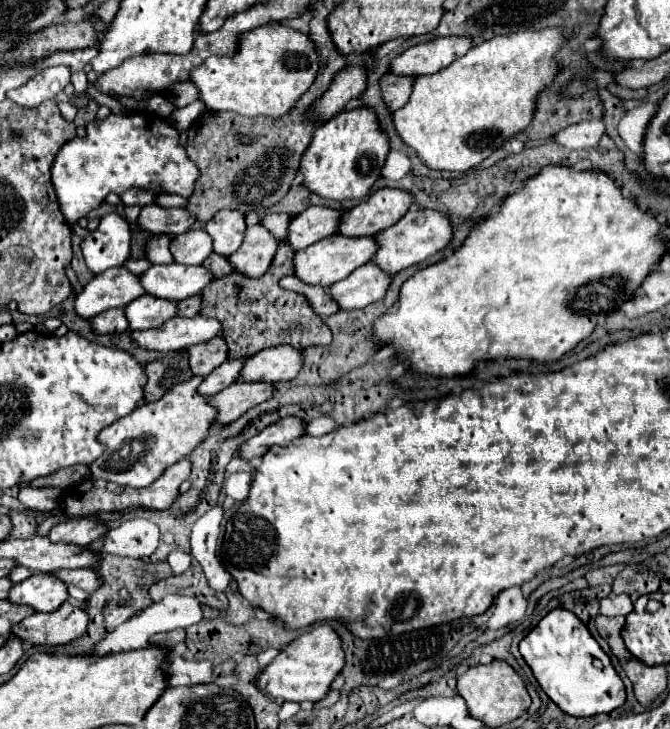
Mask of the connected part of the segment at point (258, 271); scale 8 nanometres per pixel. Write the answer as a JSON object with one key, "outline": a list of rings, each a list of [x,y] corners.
{"outline":[[[254,225],[248,227],[242,247],[236,253],[232,253],[228,259],[232,261],[236,271],[248,277],[262,277],[268,271],[272,257],[276,255],[276,249],[278,249],[278,239],[272,237],[272,233],[264,229],[264,225]]]}

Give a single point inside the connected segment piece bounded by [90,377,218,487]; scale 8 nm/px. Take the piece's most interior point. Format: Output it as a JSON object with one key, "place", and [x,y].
{"place":[139,447]}

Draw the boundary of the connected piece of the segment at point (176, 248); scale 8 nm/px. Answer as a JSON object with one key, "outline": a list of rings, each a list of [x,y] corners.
{"outline":[[[192,229],[188,233],[176,235],[170,243],[170,251],[176,263],[182,265],[202,265],[212,253],[212,237],[204,229]]]}

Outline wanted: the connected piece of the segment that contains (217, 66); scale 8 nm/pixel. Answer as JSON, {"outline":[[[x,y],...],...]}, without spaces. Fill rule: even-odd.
{"outline":[[[264,25],[240,37],[240,51],[236,57],[210,57],[202,67],[192,71],[190,81],[200,89],[200,99],[208,109],[234,111],[244,117],[282,117],[312,85],[318,65],[320,61],[316,57],[316,45],[312,45],[310,35],[304,35],[286,25]]]}

